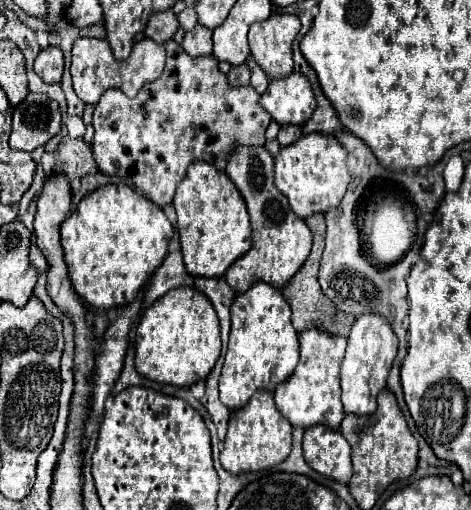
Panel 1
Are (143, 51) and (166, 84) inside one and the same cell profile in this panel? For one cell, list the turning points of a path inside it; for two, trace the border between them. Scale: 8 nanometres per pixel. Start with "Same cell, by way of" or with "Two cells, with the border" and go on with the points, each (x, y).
Two cells, with the border (123, 92), (129, 97), (134, 97), (140, 91), (140, 88), (143, 88), (145, 83), (157, 80), (162, 75), (166, 61), (166, 51), (163, 45)

